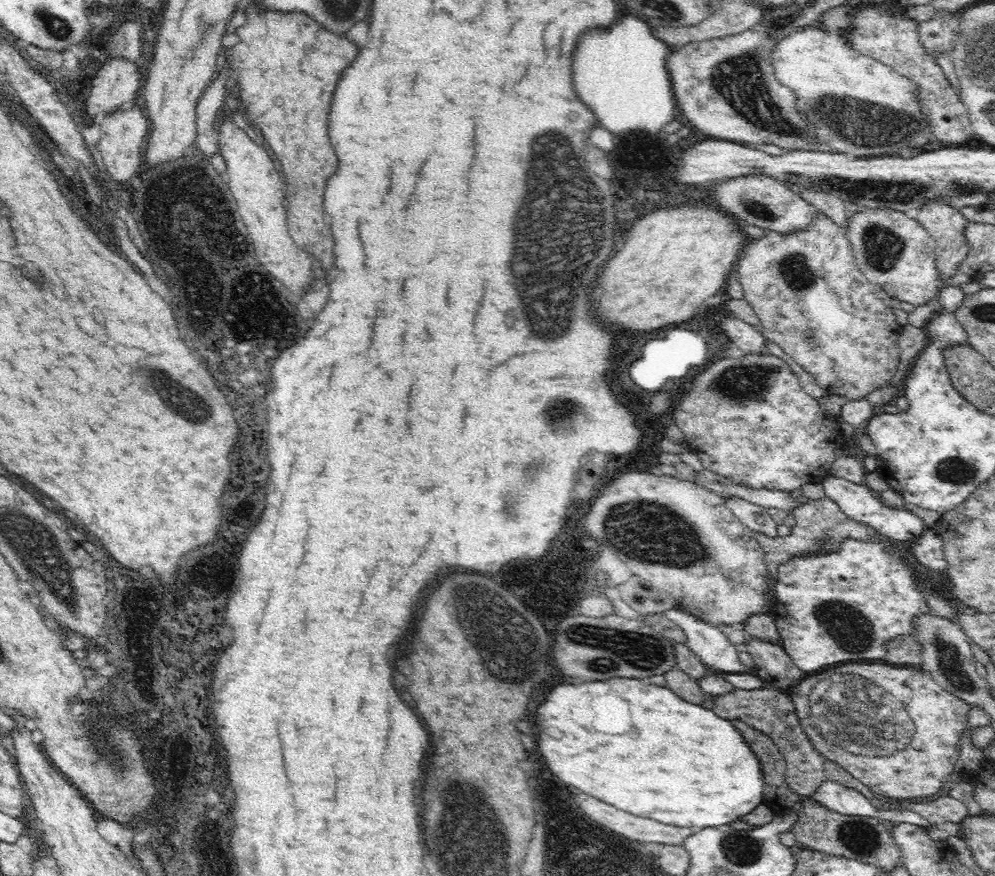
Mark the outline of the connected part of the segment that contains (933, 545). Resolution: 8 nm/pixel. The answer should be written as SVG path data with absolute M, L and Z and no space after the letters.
M932 527L916 540L915 550L918 562L926 570L946 575L947 562L946 558L943 558L943 542Z

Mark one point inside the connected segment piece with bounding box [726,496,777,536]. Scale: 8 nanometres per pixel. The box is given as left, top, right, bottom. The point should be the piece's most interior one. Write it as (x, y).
(755, 517)

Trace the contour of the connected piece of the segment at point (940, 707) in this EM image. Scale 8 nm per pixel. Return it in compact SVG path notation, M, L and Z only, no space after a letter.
M883 659L863 663L848 663L844 666L831 666L821 670L814 676L801 680L798 685L794 685L787 693L795 705L795 714L800 721L801 727L806 731L807 738L811 740L811 746L816 751L821 752L822 757L842 767L856 780L859 780L873 793L882 798L902 800L934 796L934 794L938 794L942 790L948 775L955 771L955 764L960 758L960 742L962 742L960 738L968 726L968 711L971 706L962 701L961 698L954 697L952 693L948 693L944 688L941 688L936 684L935 680L932 680L929 673L920 666L910 667L909 665L889 664Z

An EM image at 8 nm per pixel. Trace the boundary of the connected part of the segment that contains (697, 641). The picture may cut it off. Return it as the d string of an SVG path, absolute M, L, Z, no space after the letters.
M682 607L664 612L687 637L686 646L705 665L726 673L750 673L718 625L707 623Z

